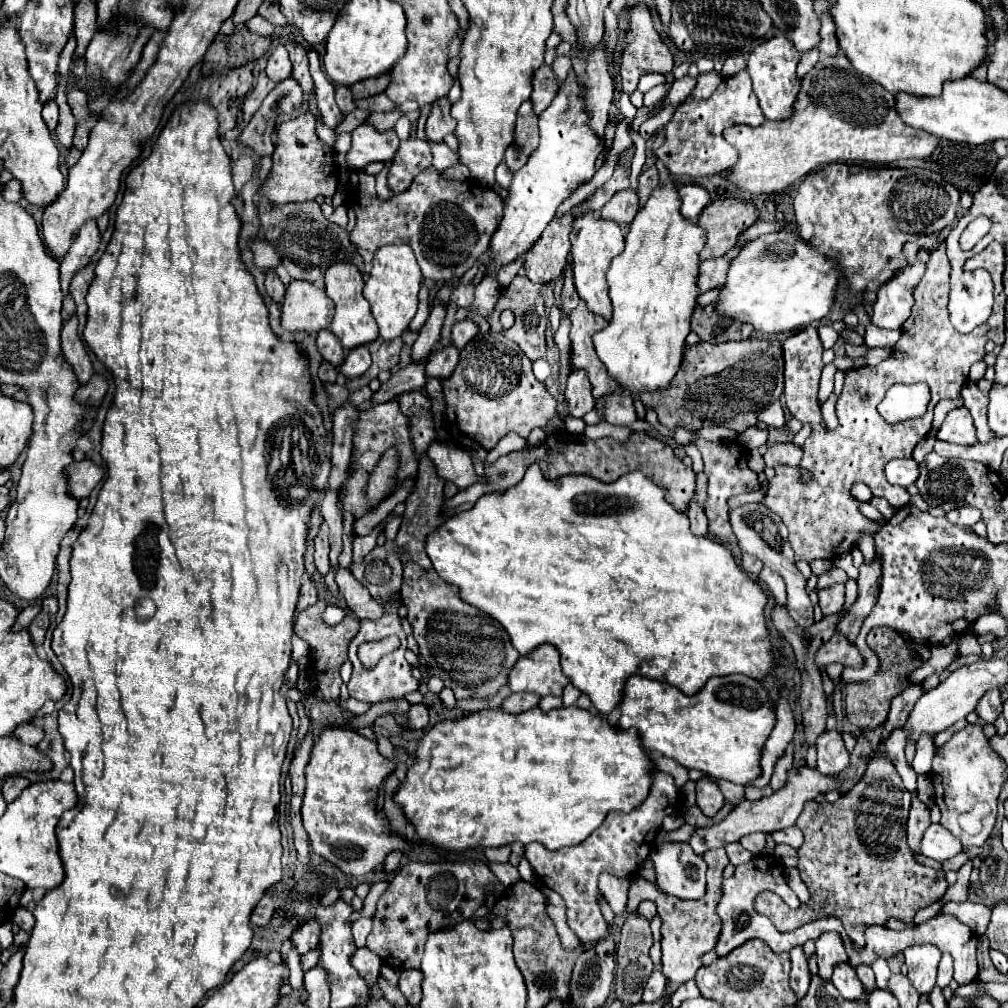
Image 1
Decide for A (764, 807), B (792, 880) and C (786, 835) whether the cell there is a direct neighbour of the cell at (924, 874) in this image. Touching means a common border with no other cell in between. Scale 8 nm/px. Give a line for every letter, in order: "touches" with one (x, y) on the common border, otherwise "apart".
A: touches (802, 810)
B: touches (804, 884)
C: touches (802, 834)

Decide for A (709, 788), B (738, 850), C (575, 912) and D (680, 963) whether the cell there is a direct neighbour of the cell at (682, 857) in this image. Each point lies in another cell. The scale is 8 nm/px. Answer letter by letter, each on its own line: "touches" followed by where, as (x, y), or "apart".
A: apart
B: apart
C: touches (651, 850)
D: touches (687, 898)

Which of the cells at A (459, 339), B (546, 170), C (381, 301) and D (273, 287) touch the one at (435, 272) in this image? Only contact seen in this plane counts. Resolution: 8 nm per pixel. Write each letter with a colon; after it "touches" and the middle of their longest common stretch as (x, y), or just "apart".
A: apart
B: touches (497, 226)
C: touches (404, 244)
D: apart

